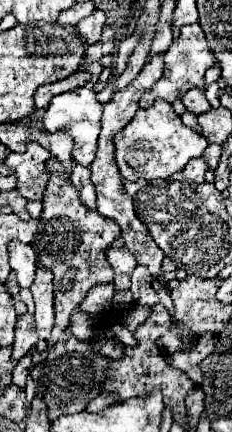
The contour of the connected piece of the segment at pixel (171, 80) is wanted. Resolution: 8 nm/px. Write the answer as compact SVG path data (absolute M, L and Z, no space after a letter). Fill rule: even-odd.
M198 23L180 27L180 37L174 39L174 43L170 45L170 49L164 53L164 77L142 95L140 107L150 107L154 103L154 99L158 99L158 97L162 97L168 103L172 103L174 99L180 99L188 87L200 87L200 89L204 89L206 87L204 73L206 73L208 67L214 65L214 61L216 59L214 59L212 51L208 51L206 35L204 35L202 27Z

